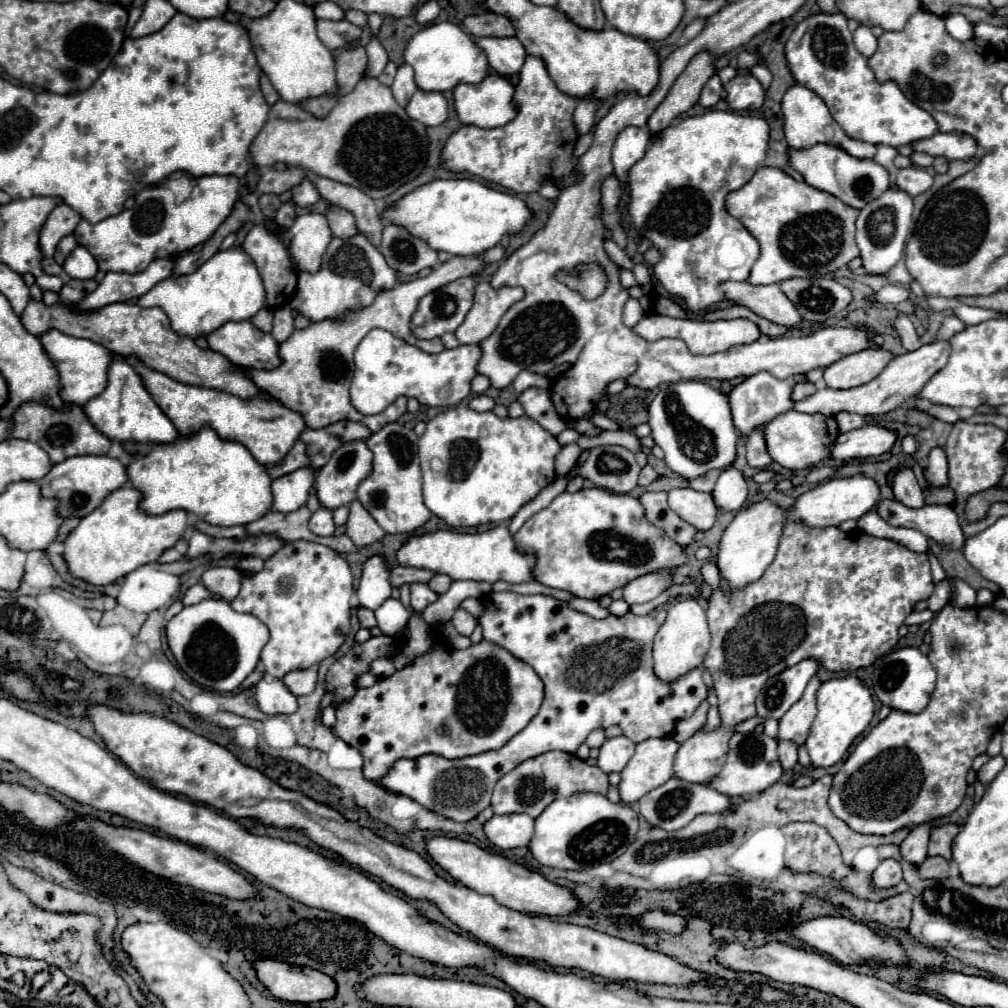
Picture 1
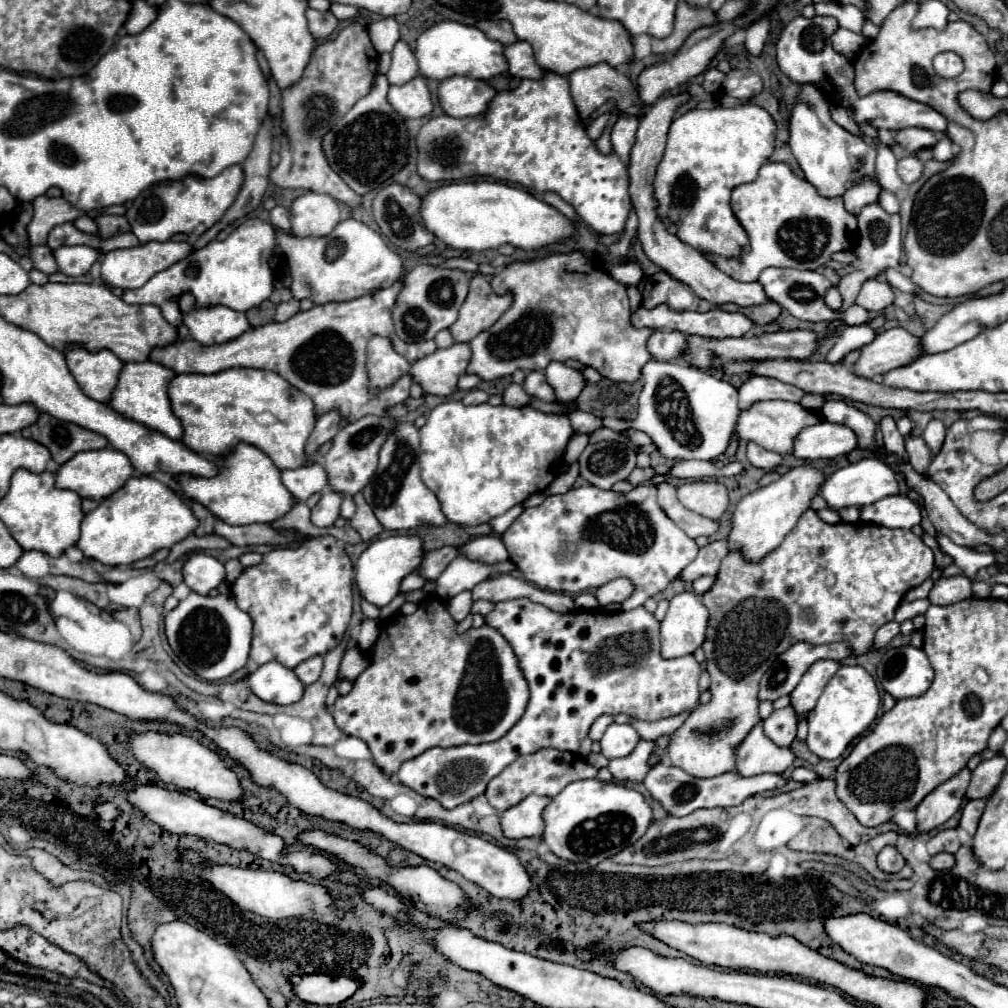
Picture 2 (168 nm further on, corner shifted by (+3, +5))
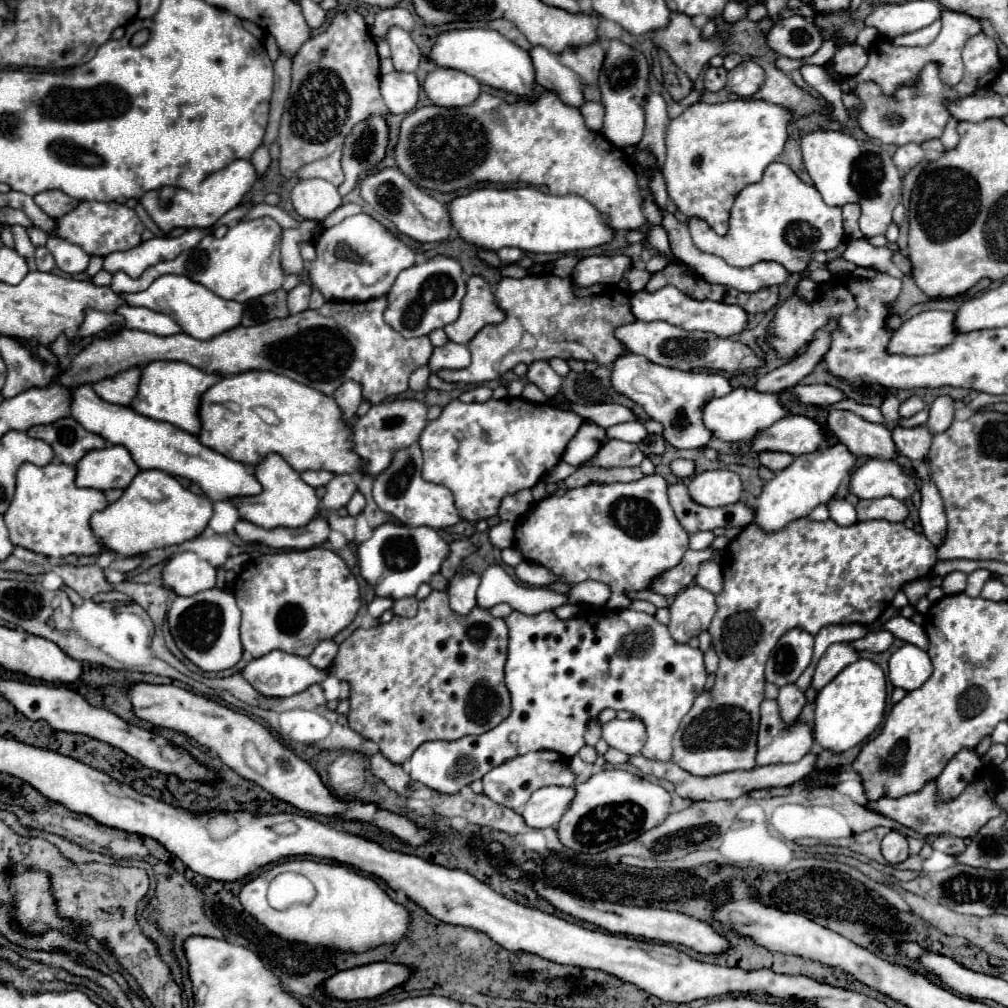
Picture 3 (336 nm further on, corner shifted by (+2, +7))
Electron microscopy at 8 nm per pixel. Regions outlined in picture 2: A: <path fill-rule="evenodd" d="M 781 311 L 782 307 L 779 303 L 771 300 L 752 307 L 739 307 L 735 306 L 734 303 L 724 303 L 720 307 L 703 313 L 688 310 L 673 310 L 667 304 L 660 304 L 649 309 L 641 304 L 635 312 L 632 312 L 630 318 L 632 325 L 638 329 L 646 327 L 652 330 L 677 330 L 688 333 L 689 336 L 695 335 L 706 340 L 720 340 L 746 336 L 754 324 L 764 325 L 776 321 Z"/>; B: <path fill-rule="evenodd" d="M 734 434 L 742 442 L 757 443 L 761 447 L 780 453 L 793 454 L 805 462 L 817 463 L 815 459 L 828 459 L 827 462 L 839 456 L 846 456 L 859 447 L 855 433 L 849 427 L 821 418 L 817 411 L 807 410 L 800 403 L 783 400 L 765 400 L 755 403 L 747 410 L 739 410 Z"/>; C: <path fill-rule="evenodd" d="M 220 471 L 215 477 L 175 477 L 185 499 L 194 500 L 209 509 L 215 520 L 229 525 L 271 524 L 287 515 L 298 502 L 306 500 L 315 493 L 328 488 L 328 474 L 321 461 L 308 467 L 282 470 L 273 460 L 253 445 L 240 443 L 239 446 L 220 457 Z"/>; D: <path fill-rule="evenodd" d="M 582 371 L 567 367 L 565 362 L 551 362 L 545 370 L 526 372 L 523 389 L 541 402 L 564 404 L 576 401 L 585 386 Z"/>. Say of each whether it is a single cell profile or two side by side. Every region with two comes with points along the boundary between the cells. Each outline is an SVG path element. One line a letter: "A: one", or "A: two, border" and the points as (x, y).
A: two, border (719, 307), (727, 311), (742, 312), (753, 324)
B: two, border (822, 420), (805, 426), (794, 437), (792, 453)
C: two, border (282, 470), (280, 473), (282, 484), (297, 502)
D: two, border (544, 370), (546, 380), (553, 389), (557, 401)

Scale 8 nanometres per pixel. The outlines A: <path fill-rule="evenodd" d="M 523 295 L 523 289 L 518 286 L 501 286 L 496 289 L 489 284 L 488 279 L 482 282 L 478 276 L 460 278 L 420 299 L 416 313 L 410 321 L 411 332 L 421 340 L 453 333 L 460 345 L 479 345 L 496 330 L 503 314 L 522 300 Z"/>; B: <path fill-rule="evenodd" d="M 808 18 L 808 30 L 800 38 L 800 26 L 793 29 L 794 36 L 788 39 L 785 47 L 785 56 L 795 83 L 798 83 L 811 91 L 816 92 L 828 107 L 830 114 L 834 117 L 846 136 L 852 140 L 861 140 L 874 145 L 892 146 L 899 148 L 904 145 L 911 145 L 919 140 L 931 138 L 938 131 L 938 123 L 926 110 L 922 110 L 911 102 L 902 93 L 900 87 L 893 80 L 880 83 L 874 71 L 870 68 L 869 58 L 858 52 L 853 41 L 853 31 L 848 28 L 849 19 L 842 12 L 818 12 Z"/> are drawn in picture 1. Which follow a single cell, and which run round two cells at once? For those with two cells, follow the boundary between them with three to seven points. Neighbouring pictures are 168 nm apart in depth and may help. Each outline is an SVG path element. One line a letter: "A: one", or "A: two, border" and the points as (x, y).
A: two, border (478, 279), (474, 288), (472, 305), (453, 333)
B: one

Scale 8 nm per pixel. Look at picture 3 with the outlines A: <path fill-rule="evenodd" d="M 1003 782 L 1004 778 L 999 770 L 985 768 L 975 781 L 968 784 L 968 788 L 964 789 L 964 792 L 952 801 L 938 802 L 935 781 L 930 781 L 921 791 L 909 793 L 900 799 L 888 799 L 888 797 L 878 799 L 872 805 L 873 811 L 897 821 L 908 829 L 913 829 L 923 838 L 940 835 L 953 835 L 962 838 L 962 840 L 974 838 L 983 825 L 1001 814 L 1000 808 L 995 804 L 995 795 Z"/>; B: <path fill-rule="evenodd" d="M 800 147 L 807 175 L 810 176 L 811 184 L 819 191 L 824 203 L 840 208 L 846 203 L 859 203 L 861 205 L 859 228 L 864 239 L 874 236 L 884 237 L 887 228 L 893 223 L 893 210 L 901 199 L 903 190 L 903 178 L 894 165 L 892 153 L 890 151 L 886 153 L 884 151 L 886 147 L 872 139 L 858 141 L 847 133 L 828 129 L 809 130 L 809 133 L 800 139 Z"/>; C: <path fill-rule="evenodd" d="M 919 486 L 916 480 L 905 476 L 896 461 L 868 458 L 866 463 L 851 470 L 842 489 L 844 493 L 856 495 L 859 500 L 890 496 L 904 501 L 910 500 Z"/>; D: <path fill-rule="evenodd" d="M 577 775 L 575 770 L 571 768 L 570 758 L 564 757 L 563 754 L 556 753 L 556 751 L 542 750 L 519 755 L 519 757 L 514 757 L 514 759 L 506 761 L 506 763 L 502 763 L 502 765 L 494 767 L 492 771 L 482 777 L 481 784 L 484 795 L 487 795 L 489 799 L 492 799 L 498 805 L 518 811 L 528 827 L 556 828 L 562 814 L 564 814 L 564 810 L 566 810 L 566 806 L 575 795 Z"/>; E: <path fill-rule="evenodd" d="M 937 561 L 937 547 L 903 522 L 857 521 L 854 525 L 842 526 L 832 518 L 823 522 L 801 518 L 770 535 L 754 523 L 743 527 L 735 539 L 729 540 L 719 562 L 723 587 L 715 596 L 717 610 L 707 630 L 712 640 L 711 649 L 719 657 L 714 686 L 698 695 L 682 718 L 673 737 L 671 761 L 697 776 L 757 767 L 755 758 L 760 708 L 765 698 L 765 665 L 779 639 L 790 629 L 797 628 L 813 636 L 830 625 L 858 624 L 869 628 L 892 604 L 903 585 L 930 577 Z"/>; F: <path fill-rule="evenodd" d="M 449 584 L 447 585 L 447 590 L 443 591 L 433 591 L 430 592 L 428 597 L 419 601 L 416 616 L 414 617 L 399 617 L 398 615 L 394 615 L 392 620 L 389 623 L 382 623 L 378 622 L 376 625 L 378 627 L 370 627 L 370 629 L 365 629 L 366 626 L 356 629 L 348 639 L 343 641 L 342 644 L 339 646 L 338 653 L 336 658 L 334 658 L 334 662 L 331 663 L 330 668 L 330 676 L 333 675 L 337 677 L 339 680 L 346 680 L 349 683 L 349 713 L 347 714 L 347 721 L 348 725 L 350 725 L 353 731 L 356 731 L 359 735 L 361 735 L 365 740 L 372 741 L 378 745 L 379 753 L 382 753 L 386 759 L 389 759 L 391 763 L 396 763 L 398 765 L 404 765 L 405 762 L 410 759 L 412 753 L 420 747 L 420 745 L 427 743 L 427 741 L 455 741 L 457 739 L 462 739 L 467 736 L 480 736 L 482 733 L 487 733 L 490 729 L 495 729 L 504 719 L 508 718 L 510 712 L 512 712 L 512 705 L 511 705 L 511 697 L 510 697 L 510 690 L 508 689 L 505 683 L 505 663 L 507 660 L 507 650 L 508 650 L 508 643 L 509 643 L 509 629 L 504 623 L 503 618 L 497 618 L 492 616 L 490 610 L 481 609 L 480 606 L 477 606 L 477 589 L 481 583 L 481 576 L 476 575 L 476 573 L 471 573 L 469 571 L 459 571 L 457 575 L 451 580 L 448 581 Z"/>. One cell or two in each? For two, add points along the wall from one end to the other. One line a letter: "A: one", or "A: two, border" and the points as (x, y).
A: one
B: one
C: one
D: two, border (574, 784), (572, 783), (566, 787), (557, 785), (542, 786), (527, 799), (518, 811)
E: one
F: two, border (447, 590), (448, 604), (454, 612), (466, 614), (474, 606), (477, 606)

